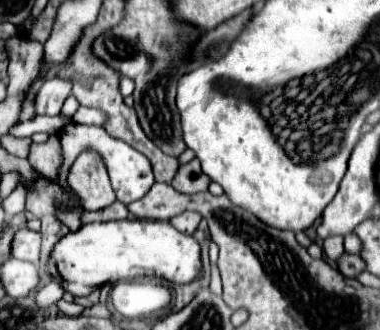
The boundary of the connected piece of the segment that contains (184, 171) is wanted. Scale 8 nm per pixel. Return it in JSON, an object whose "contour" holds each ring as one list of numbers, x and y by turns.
{"contour":[[193,159,193,161,179,167,177,177,173,179,173,189,177,189,179,193,193,195,193,193,207,191,209,183,211,183,211,179,201,171,199,159]]}

